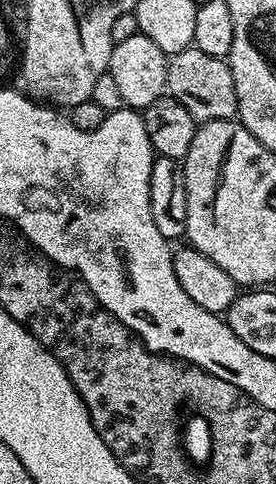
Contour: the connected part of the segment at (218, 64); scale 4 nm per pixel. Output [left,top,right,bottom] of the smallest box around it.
[167,47,237,124]

